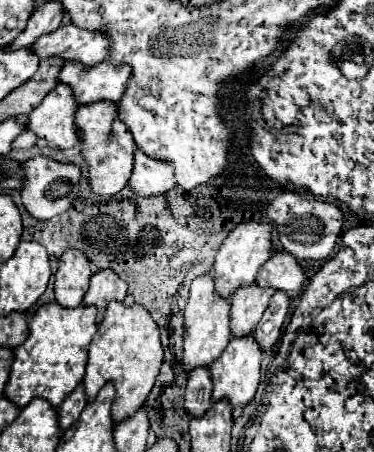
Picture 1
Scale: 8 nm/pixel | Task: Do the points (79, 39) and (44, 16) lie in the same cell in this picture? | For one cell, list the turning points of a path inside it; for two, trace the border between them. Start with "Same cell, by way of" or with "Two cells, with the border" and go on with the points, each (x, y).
Two cells, with the border (29, 49), (29, 47), (34, 42), (36, 42), (38, 38), (51, 34), (52, 32), (54, 32), (54, 30), (57, 30), (65, 21)

